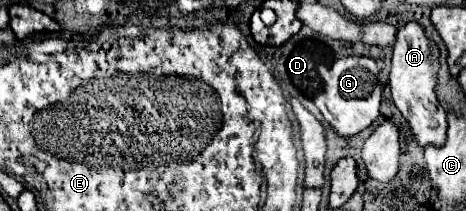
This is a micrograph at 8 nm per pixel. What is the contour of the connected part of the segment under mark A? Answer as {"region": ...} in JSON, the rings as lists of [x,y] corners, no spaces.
{"region":[[[408,21],[396,33],[394,41],[394,57],[390,71],[390,89],[392,99],[404,119],[410,123],[416,141],[426,147],[428,143],[440,145],[446,137],[446,111],[436,97],[436,81],[440,69],[440,53],[434,41],[428,39],[424,27],[418,21]]]}

